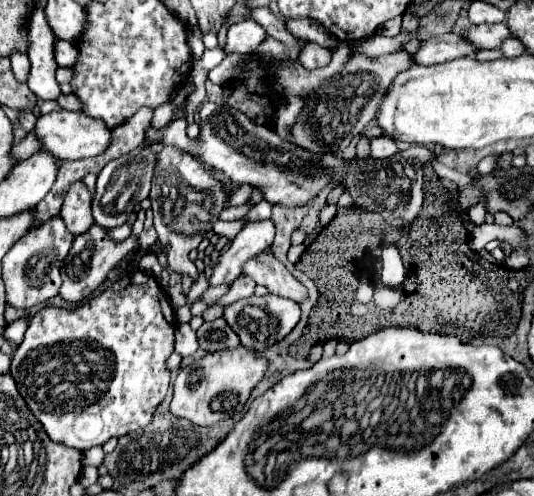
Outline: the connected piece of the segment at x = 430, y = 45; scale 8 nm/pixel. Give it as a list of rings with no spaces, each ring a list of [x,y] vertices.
[[[446,33],[420,43],[420,49],[412,53],[412,61],[420,65],[438,65],[458,57],[474,57],[476,49],[456,33]]]

